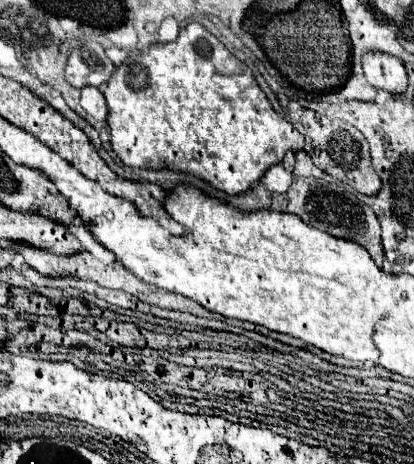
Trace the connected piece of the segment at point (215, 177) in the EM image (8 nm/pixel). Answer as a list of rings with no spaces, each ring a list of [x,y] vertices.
[[[201,24],[185,26],[175,42],[153,44],[145,50],[131,52],[129,62],[123,62],[117,66],[117,72],[113,72],[113,80],[103,88],[103,96],[109,104],[107,124],[111,146],[123,164],[185,172],[231,196],[247,192],[271,166],[279,164],[289,150],[297,152],[305,146],[303,134],[273,110],[251,68],[233,56],[223,42]]]

